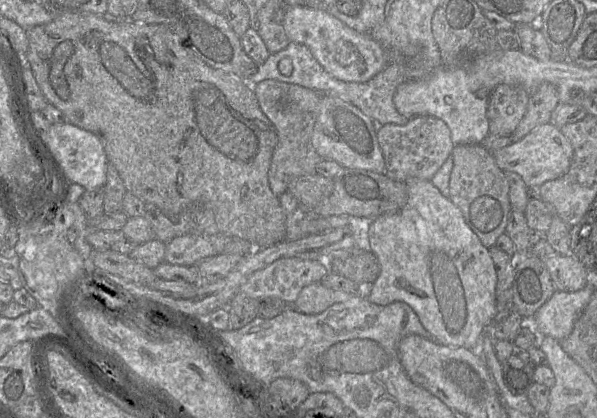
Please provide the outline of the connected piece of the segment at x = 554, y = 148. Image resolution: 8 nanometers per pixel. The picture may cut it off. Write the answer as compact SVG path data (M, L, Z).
M547 123L540 125L522 139L491 154L502 171L518 174L533 193L543 183L566 174L573 157L573 148L560 129Z

